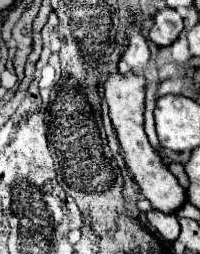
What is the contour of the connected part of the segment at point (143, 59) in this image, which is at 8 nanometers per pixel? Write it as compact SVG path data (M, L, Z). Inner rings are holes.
M136 20L134 28L130 32L130 38L128 38L128 48L124 50L124 60L130 64L130 68L134 72L140 72L146 66L148 58L150 58L150 50L140 32L140 20Z

